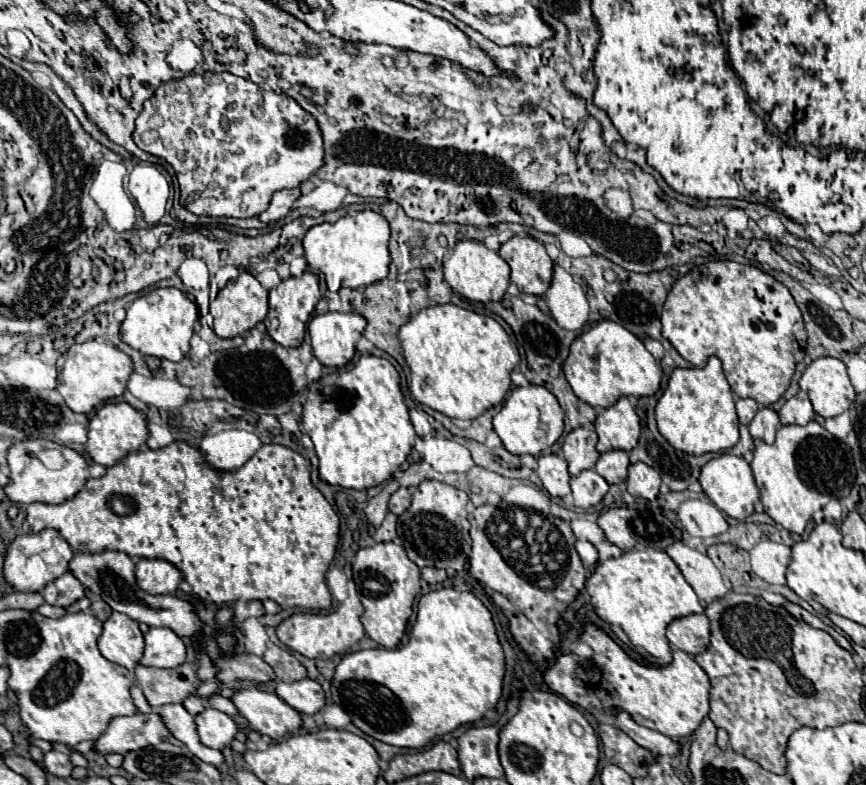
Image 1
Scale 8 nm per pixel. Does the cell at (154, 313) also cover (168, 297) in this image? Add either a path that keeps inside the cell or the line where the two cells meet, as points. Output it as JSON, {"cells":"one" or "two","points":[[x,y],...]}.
{"cells":"one","points":[[164,309]]}

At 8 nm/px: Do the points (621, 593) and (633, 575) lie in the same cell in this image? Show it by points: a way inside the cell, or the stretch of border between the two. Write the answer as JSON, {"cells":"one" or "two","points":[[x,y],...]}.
{"cells":"one","points":[[618,579]]}

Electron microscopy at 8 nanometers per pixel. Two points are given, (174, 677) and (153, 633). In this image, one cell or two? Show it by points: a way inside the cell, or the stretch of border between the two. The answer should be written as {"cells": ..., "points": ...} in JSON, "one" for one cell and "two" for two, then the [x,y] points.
{"cells":"two","points":[[140,663],[142,664],[142,666],[145,667],[166,669],[176,668],[176,666],[180,666],[180,664],[184,664],[184,662],[188,661]]}

